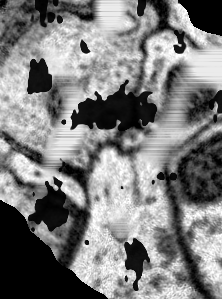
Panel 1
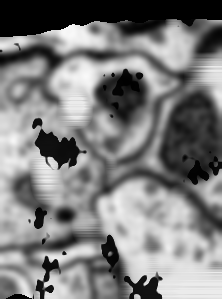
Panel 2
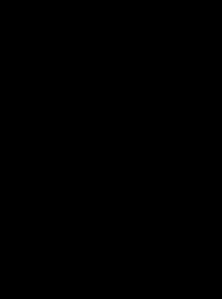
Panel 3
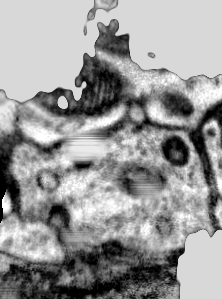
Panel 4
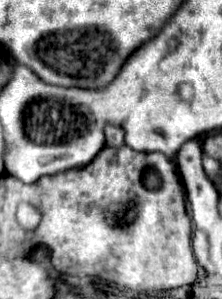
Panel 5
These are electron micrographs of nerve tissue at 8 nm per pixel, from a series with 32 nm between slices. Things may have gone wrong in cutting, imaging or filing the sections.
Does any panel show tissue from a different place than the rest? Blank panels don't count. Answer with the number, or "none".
none

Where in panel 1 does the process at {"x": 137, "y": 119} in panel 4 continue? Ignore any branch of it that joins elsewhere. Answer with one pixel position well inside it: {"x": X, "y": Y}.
{"x": 130, "y": 137}

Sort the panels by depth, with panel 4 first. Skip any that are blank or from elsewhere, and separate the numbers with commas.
4, 5, 1, 2

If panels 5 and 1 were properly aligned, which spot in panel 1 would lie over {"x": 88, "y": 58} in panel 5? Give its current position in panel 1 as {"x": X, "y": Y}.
{"x": 204, "y": 169}

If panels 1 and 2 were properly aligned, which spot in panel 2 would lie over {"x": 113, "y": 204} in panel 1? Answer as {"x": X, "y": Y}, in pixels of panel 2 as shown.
{"x": 131, "y": 230}

